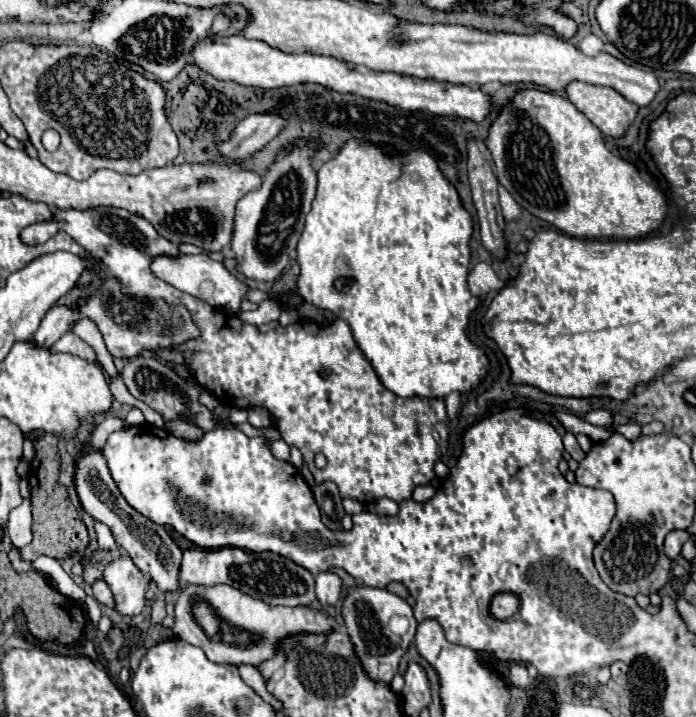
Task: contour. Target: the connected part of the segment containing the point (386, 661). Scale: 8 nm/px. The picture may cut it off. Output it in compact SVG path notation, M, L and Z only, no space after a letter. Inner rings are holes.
M356 586L356 588L348 590L342 614L344 614L344 622L348 626L350 640L354 642L356 654L362 660L362 666L368 672L368 676L372 680L392 682L394 674L398 672L398 664L400 664L402 656L406 654L410 642L414 640L416 626L418 626L418 622L414 620L410 604L406 600L402 600L400 596L388 592L388 590L370 588L370 586ZM392 616L404 616L404 618L408 618L410 628L408 628L408 632L404 636L396 636L390 630L388 624L390 624Z

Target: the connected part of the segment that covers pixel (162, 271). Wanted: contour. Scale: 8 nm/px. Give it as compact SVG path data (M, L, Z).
M180 254L178 258L170 258L170 256L156 256L152 260L152 272L162 278L164 282L172 284L174 288L200 298L204 302L208 302L214 308L222 308L224 312L232 312L238 314L240 312L240 304L242 300L252 300L256 304L272 298L272 292L262 292L256 288L248 288L240 278L236 278L224 264L208 258L206 254L196 254L196 256L188 256L188 254Z

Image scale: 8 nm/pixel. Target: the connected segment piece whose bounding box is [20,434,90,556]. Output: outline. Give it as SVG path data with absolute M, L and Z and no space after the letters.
M44 434L40 440L34 442L36 456L32 460L32 468L28 474L30 492L32 492L32 532L34 540L30 546L20 550L22 556L40 556L40 554L62 554L60 544L72 544L72 552L84 552L90 544L88 530L78 516L78 510L72 506L68 490L58 484L60 474L60 452L58 452L58 438L52 434Z

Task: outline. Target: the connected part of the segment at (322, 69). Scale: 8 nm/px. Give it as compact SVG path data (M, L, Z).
M242 34L236 36L214 36L206 38L192 50L194 64L212 74L216 80L234 80L244 86L258 88L280 88L296 84L320 84L334 92L350 92L368 100L380 100L390 106L398 106L408 112L428 112L432 116L446 118L466 118L472 122L482 122L490 110L490 94L482 92L478 86L450 84L436 80L414 80L396 72L360 72L348 66L344 60L320 54L288 54L278 48L268 46L262 40L248 40Z

